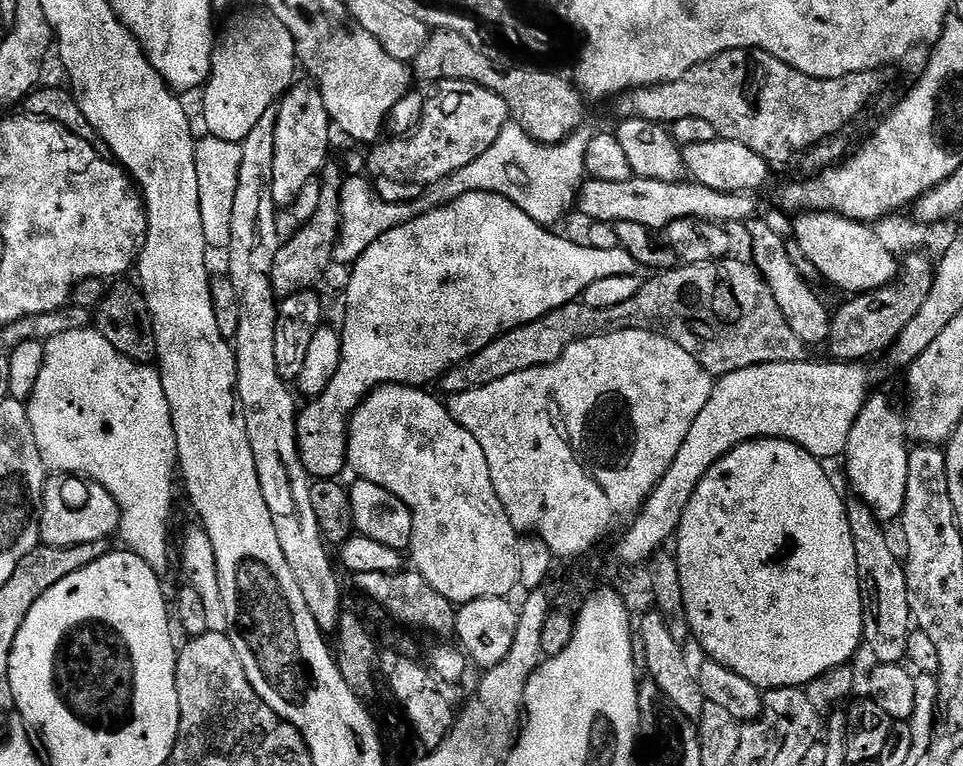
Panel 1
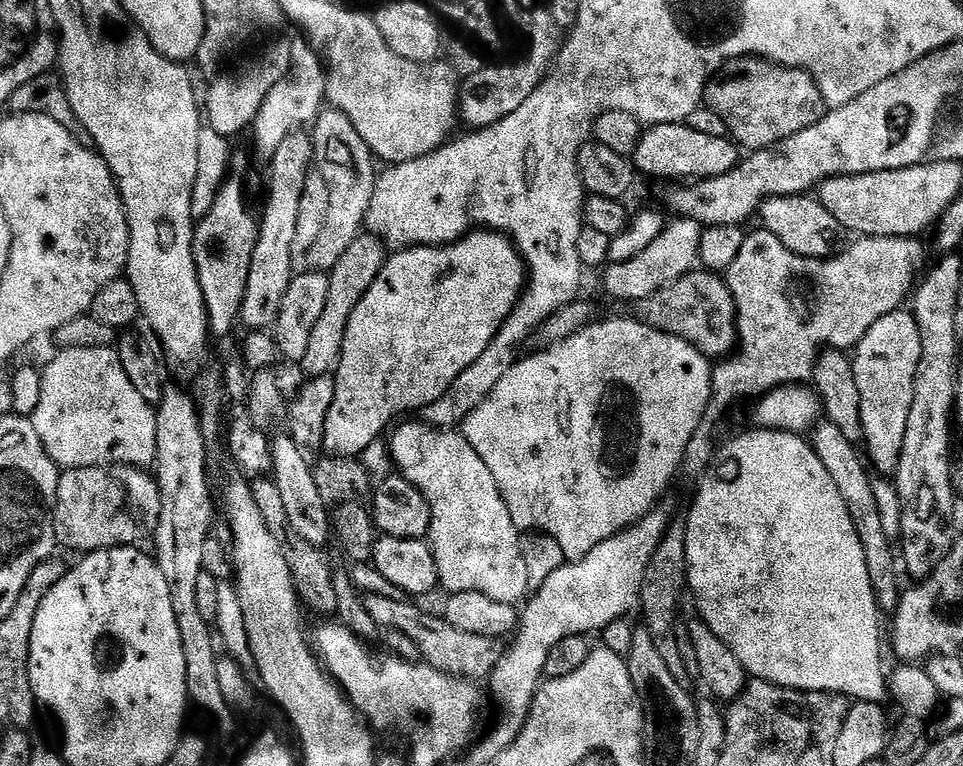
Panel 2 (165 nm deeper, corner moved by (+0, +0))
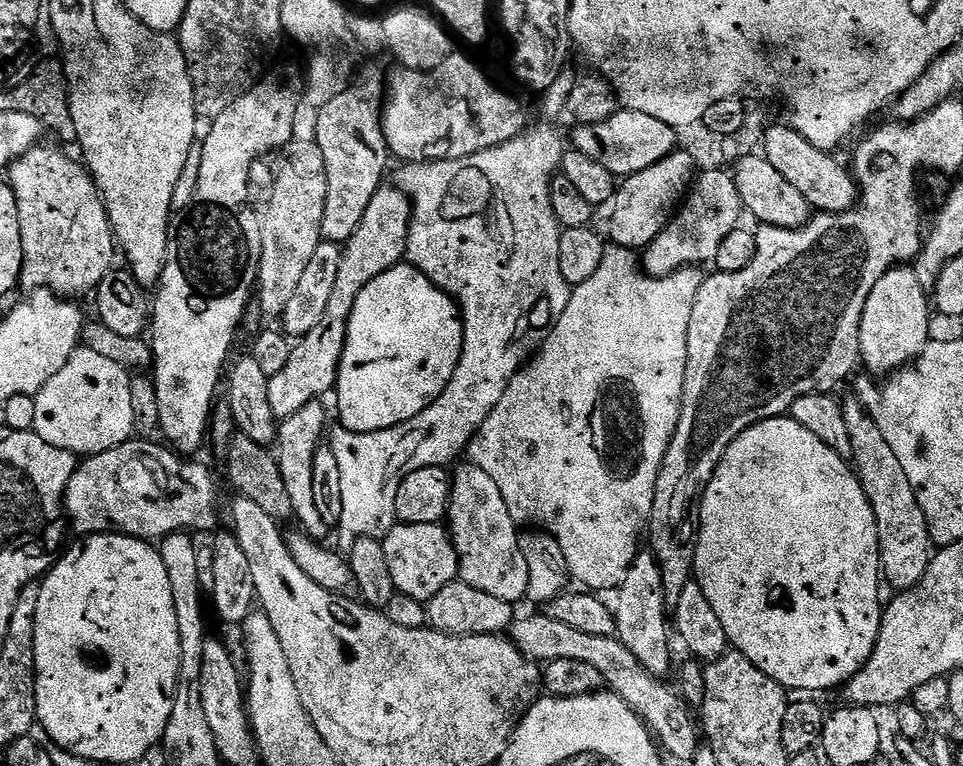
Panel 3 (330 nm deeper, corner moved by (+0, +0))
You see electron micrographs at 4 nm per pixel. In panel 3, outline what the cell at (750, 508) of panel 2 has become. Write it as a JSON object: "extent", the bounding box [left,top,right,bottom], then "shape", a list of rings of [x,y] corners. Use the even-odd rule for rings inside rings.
{"extent":[694,415,882,694],"shape":[[[791,415],[775,416],[769,420],[758,422],[754,426],[750,426],[750,430],[746,430],[738,438],[734,438],[734,442],[730,442],[730,446],[726,450],[726,454],[722,458],[722,462],[718,466],[718,470],[714,474],[714,478],[710,482],[710,486],[706,490],[706,494],[702,498],[702,510],[700,511],[700,536],[696,539],[696,558],[694,561],[694,582],[698,586],[702,586],[702,594],[706,594],[706,598],[710,602],[714,614],[718,614],[718,622],[722,622],[722,630],[726,630],[726,638],[729,645],[735,651],[741,652],[746,658],[750,658],[750,662],[754,662],[754,666],[758,666],[758,670],[762,670],[762,674],[766,674],[770,678],[774,678],[774,682],[778,682],[786,690],[797,688],[800,694],[816,694],[812,692],[828,692],[831,688],[839,689],[841,686],[853,680],[855,676],[862,671],[865,664],[868,663],[870,654],[876,645],[876,639],[880,633],[880,618],[882,615],[882,600],[880,604],[880,584],[882,588],[882,573],[880,570],[880,539],[878,538],[878,526],[874,518],[874,510],[870,506],[870,502],[866,498],[866,494],[860,485],[860,479],[856,477],[853,465],[849,463],[845,457],[839,456],[833,448],[826,446],[826,442],[822,442],[822,438],[817,438],[815,434],[810,434],[810,430],[806,430],[806,426],[802,426]]]}

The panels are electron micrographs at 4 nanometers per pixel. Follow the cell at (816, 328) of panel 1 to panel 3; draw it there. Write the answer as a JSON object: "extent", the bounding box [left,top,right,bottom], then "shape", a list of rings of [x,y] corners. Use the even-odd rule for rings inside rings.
{"extent":[842,398,934,593],"shape":[[[859,398],[844,400],[842,407],[846,418],[846,430],[850,434],[850,460],[862,490],[874,510],[880,539],[880,570],[883,579],[897,593],[916,588],[932,564],[934,545],[928,533],[926,514],[918,506],[914,486],[906,478],[906,470],[898,463],[894,449],[886,442],[886,434],[878,430],[878,422],[862,406]]]}

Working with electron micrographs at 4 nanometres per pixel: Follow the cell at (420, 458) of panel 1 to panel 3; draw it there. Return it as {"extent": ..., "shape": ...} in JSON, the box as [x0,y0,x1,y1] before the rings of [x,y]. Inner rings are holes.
{"extent":[446,462,530,605],"shape":[[[464,462],[452,476],[452,503],[448,506],[446,527],[460,559],[459,579],[474,586],[474,590],[494,594],[494,598],[502,598],[502,602],[510,602],[513,605],[527,597],[530,570],[526,570],[526,558],[522,558],[518,526],[514,518],[510,518],[510,510],[506,510],[506,502],[498,490],[498,485],[491,480],[490,474],[486,474],[486,470],[474,463]]]}

